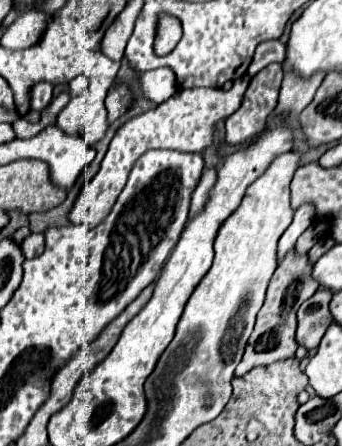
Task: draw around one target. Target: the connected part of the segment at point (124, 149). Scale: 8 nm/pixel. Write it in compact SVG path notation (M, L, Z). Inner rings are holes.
M243 75L241 79L233 81L233 87L229 91L225 89L205 89L205 87L193 87L193 89L179 89L173 97L157 105L155 109L137 115L129 119L125 125L117 129L117 135L113 137L103 161L99 173L85 185L83 193L75 201L73 211L69 213L69 219L79 225L95 227L99 221L107 217L111 207L115 205L119 193L123 191L129 171L133 163L149 149L177 149L177 151L203 151L207 145L211 145L213 125L229 117L237 111L241 105L243 93L249 85L249 77Z

